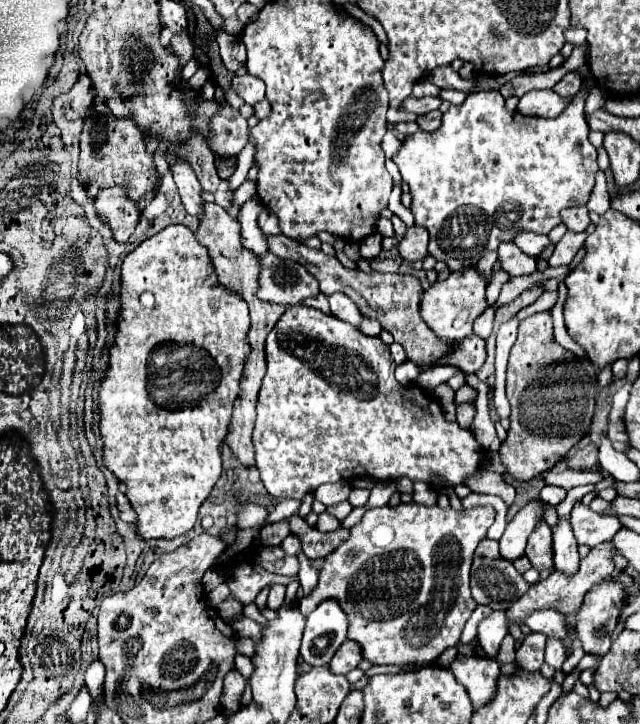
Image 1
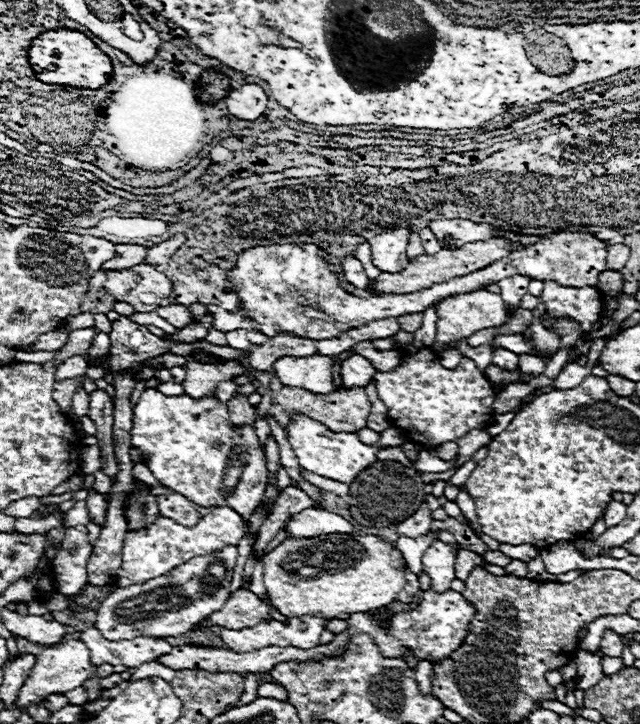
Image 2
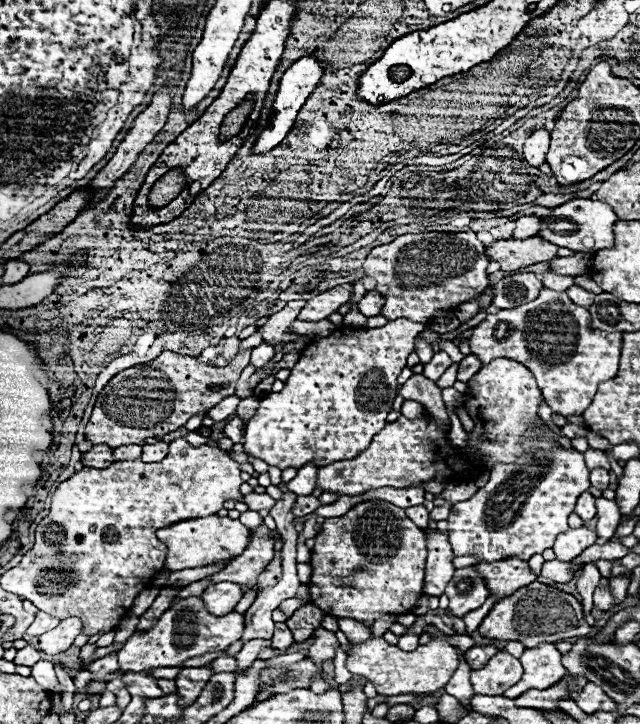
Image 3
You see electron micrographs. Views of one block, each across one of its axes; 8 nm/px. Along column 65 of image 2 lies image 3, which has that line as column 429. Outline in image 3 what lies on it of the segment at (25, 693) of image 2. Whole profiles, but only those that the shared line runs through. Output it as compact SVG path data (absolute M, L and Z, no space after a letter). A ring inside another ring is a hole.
M370 638L362 644L352 644L352 650L346 654L348 654L346 666L352 674L372 682L378 694L396 696L396 694L428 694L444 688L452 678L452 674L456 672L456 668L460 666L462 652L450 646L448 642L440 640L432 640L426 646L418 646L414 652L404 652L382 638Z

